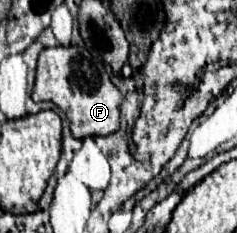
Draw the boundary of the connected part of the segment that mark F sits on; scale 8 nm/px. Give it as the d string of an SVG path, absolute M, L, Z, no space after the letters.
M70 45L70 47L44 49L38 57L38 73L32 99L56 103L66 113L70 131L78 139L110 135L120 127L122 95L112 85L104 63L94 59L92 53L84 47Z

